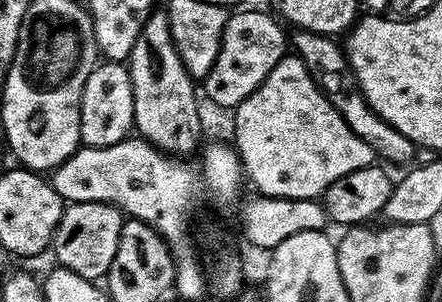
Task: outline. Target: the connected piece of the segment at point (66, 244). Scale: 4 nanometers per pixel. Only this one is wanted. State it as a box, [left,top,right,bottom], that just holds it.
[51,203,126,281]

